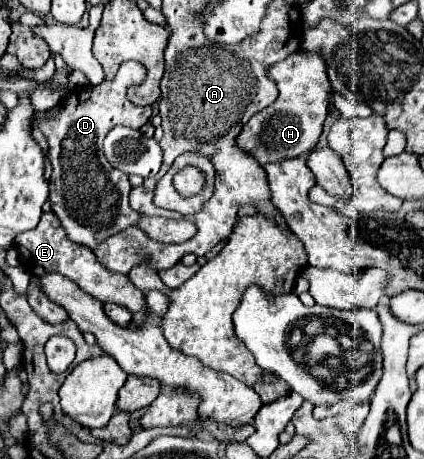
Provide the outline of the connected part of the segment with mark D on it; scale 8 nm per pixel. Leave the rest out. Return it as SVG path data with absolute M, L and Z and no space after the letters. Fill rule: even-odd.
M126 61L112 81L104 81L98 87L86 85L84 89L72 91L58 109L56 117L46 119L44 113L36 113L34 121L48 141L48 159L52 163L50 177L50 203L52 211L58 215L68 237L80 245L96 247L106 237L120 233L126 227L138 225L148 237L162 243L180 243L196 233L196 225L190 221L168 221L168 219L148 219L136 213L128 205L130 181L128 173L114 169L104 157L102 141L106 133L116 125L128 125L140 129L150 121L150 107L136 107L128 103L126 89L136 81L144 81L146 69L136 61Z

